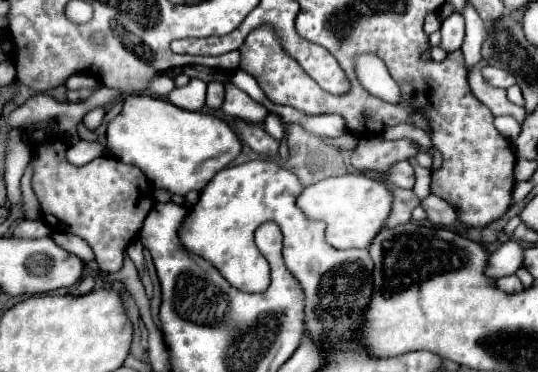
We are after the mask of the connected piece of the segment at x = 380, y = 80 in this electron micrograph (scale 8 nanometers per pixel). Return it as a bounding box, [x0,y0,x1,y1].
[354,53,404,103]

